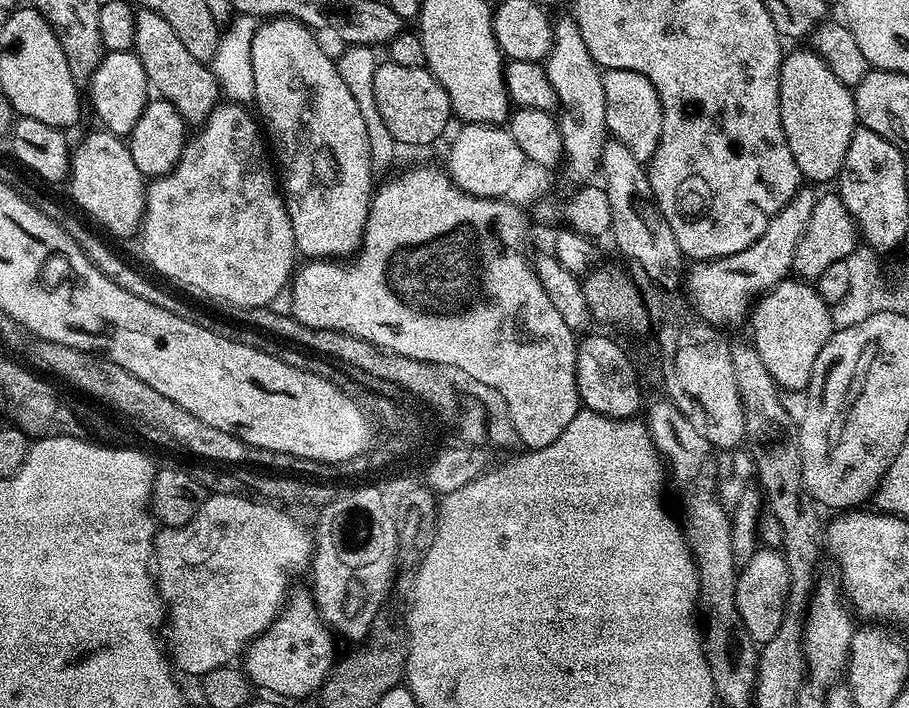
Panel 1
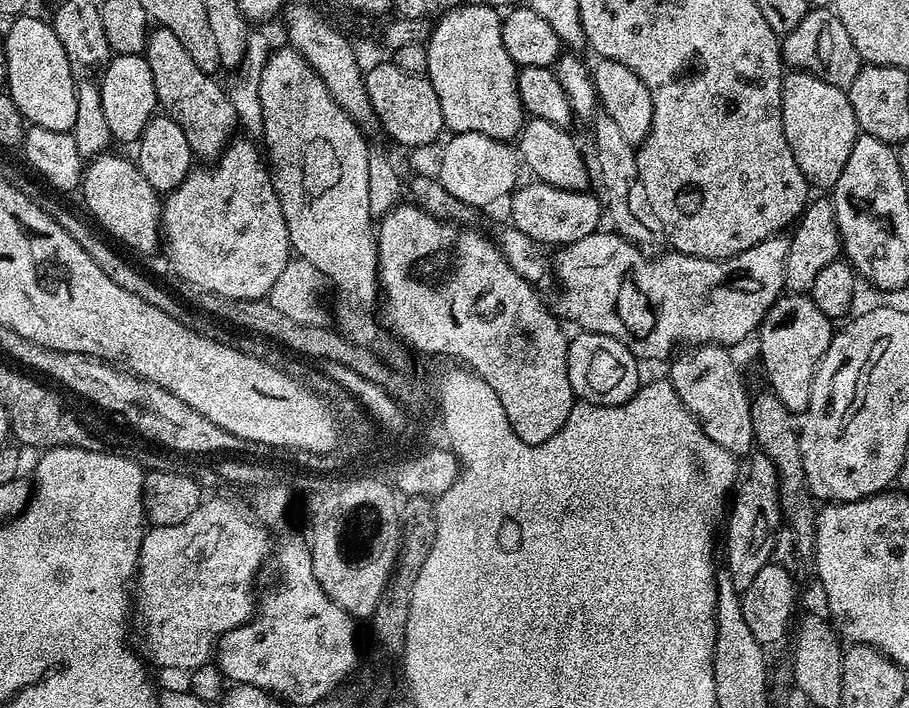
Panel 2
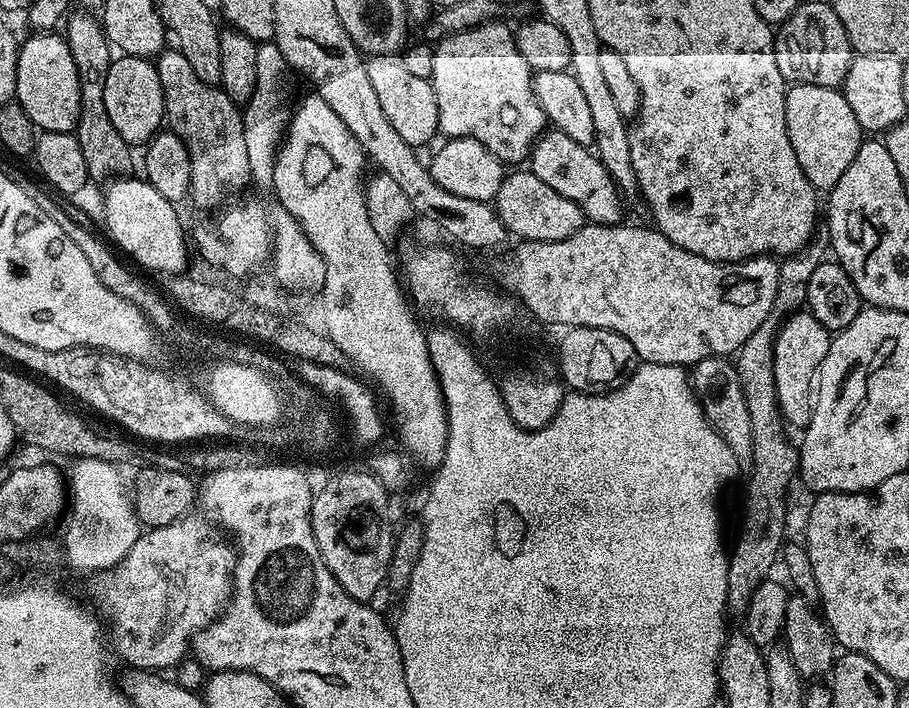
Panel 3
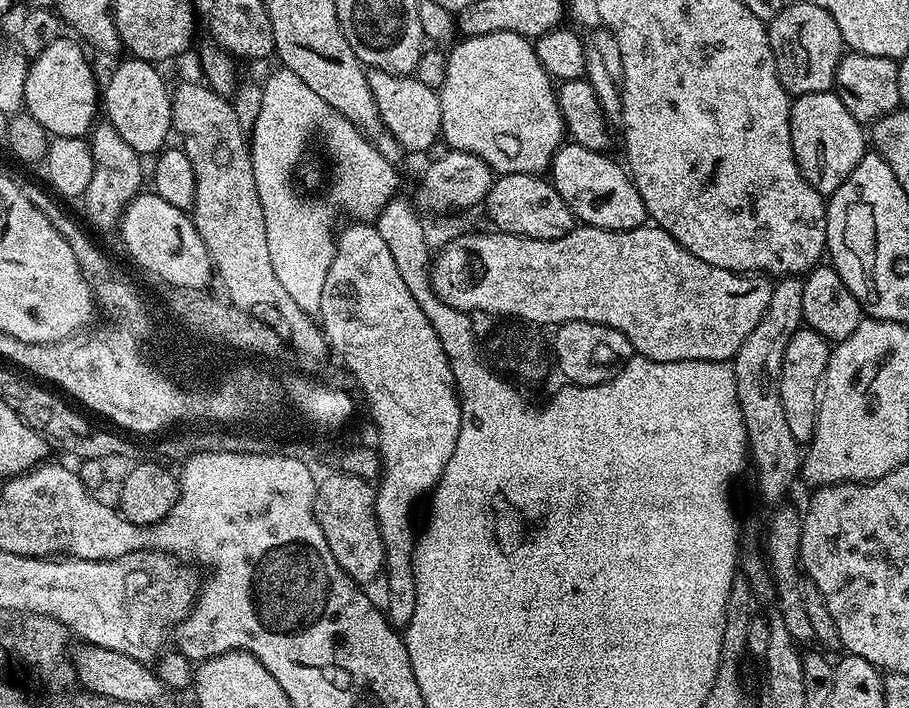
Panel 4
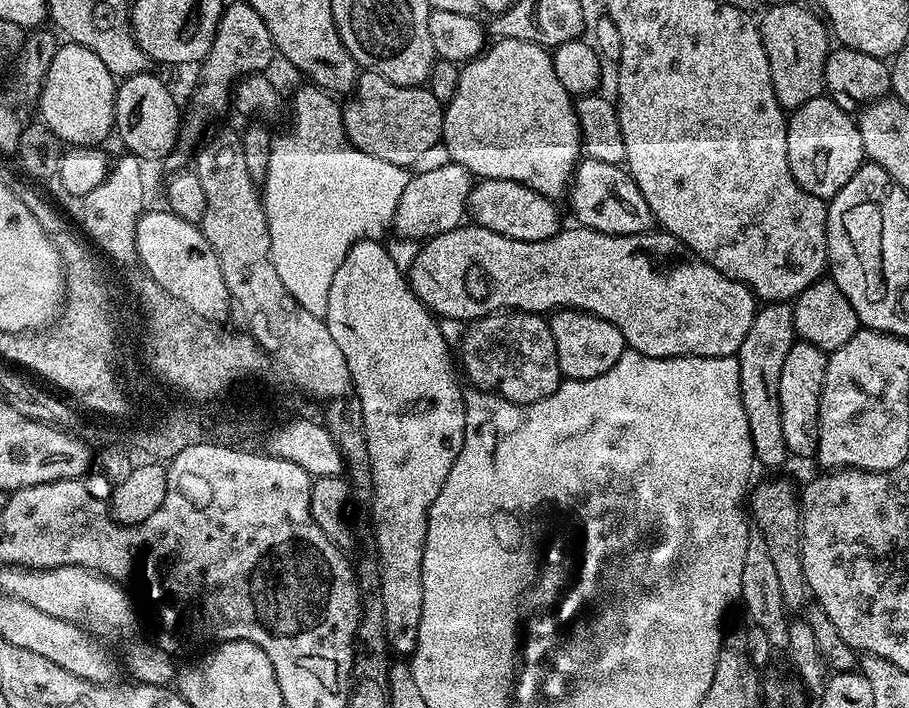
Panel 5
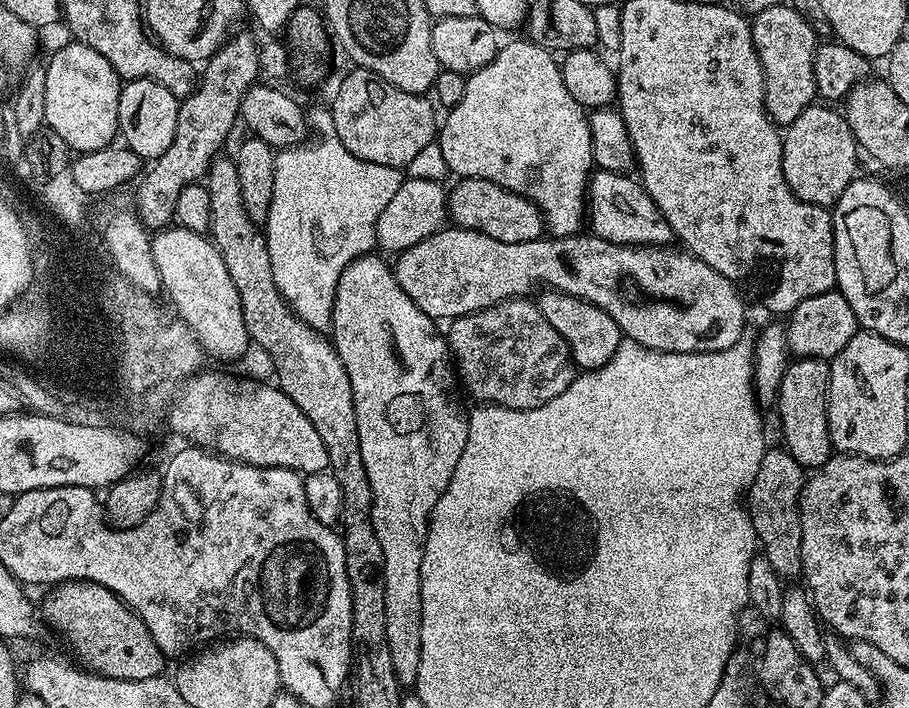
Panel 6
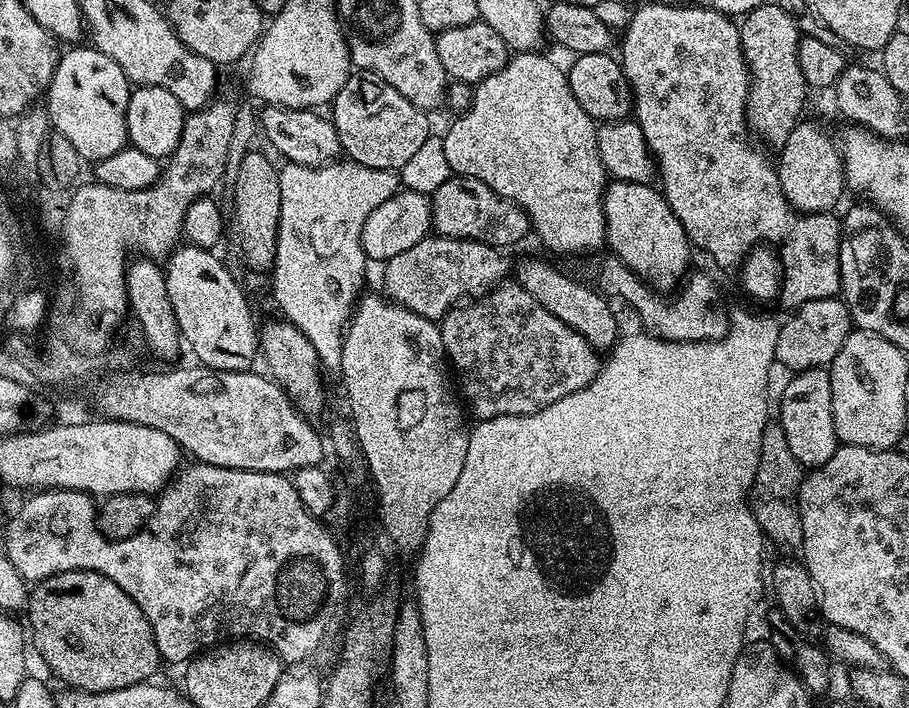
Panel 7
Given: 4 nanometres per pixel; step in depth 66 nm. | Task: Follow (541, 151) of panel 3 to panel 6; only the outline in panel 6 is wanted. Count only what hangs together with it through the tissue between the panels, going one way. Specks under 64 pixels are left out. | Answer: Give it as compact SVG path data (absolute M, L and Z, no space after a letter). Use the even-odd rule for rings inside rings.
M593 171L586 189L586 216L590 224L592 220L591 231L595 235L615 244L668 246L674 240L671 226L654 206L644 185L623 172Z

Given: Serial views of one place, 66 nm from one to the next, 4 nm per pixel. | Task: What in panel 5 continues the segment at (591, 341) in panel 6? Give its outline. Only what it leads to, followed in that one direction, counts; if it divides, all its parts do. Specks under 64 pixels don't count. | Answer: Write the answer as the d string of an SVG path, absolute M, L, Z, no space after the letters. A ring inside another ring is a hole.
M562 308L551 313L548 325L556 343L561 377L570 380L598 378L598 374L606 374L606 370L610 370L626 350L624 335L618 326L576 308Z

